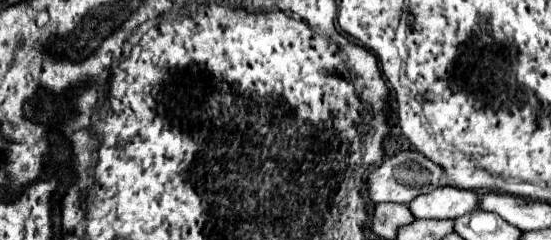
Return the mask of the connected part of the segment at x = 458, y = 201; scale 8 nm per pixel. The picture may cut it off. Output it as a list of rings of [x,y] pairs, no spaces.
[[[439,186],[429,194],[417,196],[409,208],[415,218],[459,218],[479,208],[479,194],[455,186]]]

